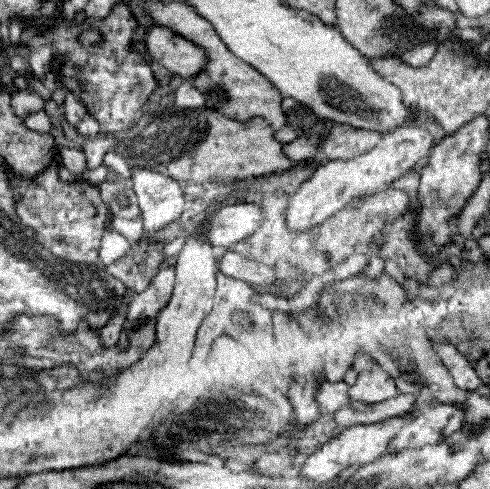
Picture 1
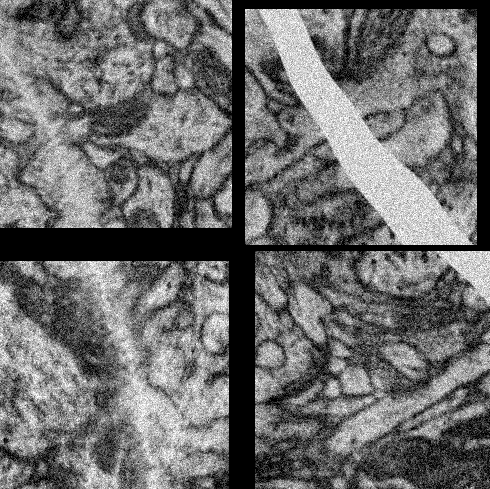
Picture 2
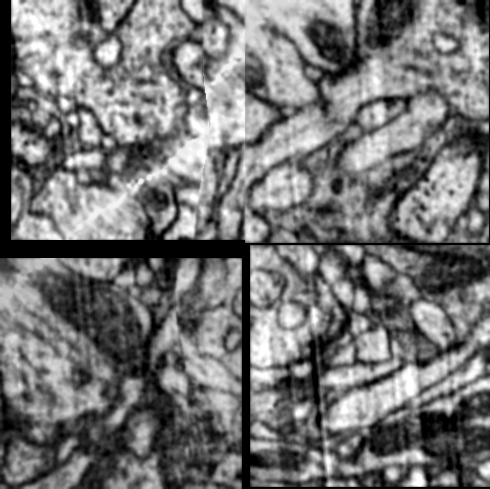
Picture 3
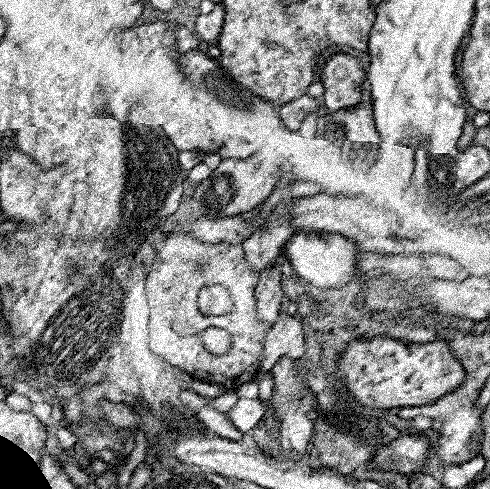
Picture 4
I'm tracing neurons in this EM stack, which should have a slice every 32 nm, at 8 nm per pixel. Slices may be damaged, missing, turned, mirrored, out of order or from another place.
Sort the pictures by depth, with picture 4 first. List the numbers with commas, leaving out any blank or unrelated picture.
4, 2, 3, 1

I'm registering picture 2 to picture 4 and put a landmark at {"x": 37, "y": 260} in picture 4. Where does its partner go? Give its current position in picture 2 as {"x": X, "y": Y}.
{"x": 80, "y": 472}

